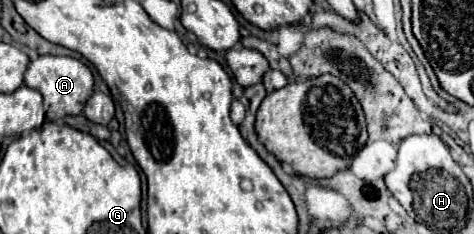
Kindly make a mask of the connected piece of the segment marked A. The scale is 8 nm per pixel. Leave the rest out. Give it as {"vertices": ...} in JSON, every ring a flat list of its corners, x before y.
{"vertices":[[39,56,33,60,25,72,25,84,33,90,39,90,43,96,43,106,49,120,59,120,63,116,77,116,83,112,83,106,87,104,87,98,93,94,93,74,91,70,71,58,71,56]]}

